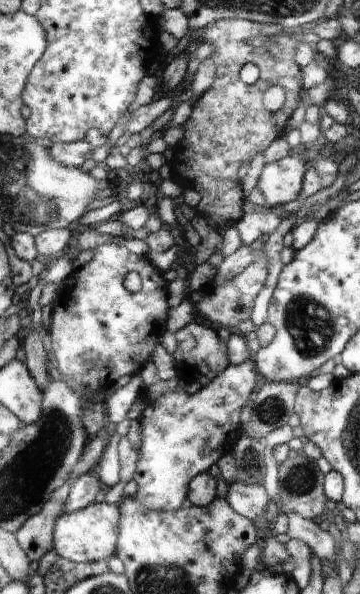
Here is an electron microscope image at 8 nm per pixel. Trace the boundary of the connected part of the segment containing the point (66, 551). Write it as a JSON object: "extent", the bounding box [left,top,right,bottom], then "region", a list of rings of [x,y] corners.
{"extent":[53,502,120,564],"region":[[[93,502],[78,512],[69,515],[63,513],[53,530],[53,548],[58,556],[76,564],[108,561],[117,552],[120,524],[119,504]]]}

